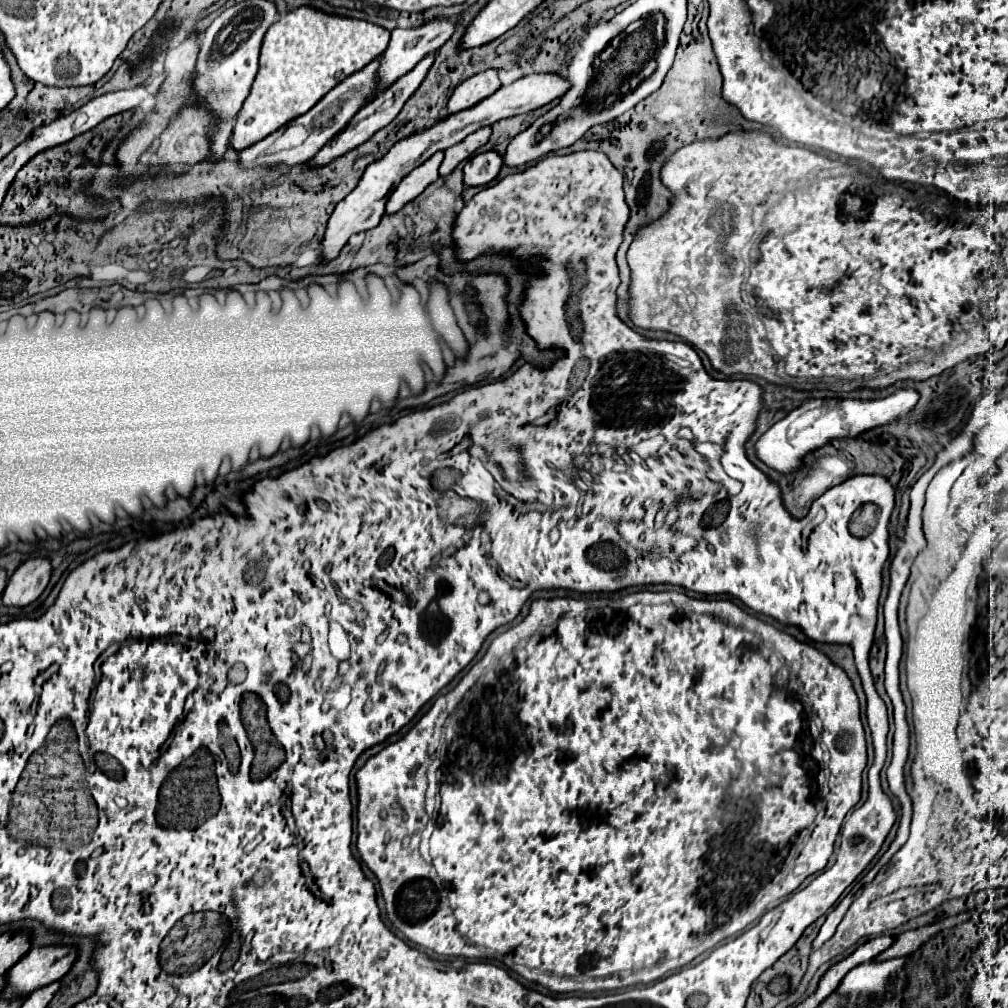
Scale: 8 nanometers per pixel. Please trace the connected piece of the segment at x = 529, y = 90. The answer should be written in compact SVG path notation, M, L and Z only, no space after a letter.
M528 74L528 76L522 76L508 86L502 86L492 96L488 96L488 100L482 100L482 104L476 104L476 108L468 108L468 112L458 112L456 116L450 116L448 120L440 120L432 128L426 128L422 132L416 132L416 134L396 142L392 146L392 150L382 160L378 160L376 164L370 164L366 168L358 186L334 208L334 212L328 220L328 228L324 232L324 238L320 242L320 246L322 246L322 254L320 254L322 260L320 262L326 264L326 262L334 260L352 234L376 228L384 216L384 204L386 204L388 196L392 194L392 190L396 188L396 184L406 174L410 174L414 168L418 168L422 162L426 162L434 152L446 150L446 148L462 142L468 134L472 134L484 126L492 126L498 120L512 118L512 116L542 108L542 106L550 104L552 100L562 98L568 90L570 90L570 82L560 74Z

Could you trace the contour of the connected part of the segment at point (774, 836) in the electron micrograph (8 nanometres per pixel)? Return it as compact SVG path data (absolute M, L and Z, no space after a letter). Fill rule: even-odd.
M636 592L622 598L594 600L570 597L536 599L530 606L530 614L514 628L496 636L486 656L470 668L454 690L438 696L432 708L404 738L374 754L356 772L358 852L380 882L388 920L410 943L444 956L498 960L526 980L538 982L558 994L628 989L652 984L666 972L690 964L702 952L742 932L750 922L758 920L770 904L792 894L808 876L824 870L844 816L860 800L864 768L866 736L860 722L858 698L846 672L832 664L832 660L814 646L798 644L790 634L782 634L773 625L764 624L756 615L731 601L699 600L681 592ZM738 616L742 628L738 628L738 620L732 620ZM482 672L484 678L476 682ZM442 726L444 736L440 750L444 758L434 760ZM490 726L496 726L496 732L492 732L492 744L486 740ZM439 786L440 812L436 818L436 830L431 832L432 838L430 834L420 844L420 834L428 822L428 814L432 818L435 811ZM424 792L427 814L424 812ZM736 808L744 808L744 816L736 816ZM442 884L448 888L448 900L452 906L446 897L442 897Z

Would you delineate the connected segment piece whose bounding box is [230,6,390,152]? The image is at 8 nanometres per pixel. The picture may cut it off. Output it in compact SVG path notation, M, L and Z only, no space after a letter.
M308 6L280 16L264 36L258 74L238 112L230 146L240 152L286 126L290 120L306 114L346 76L362 70L380 56L380 52L388 46L388 36L390 32L376 24L330 16Z

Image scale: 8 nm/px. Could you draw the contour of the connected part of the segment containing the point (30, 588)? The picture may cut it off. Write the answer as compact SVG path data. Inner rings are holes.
M28 558L10 576L8 588L4 590L6 606L28 606L40 598L46 590L52 574L52 564L48 558Z

